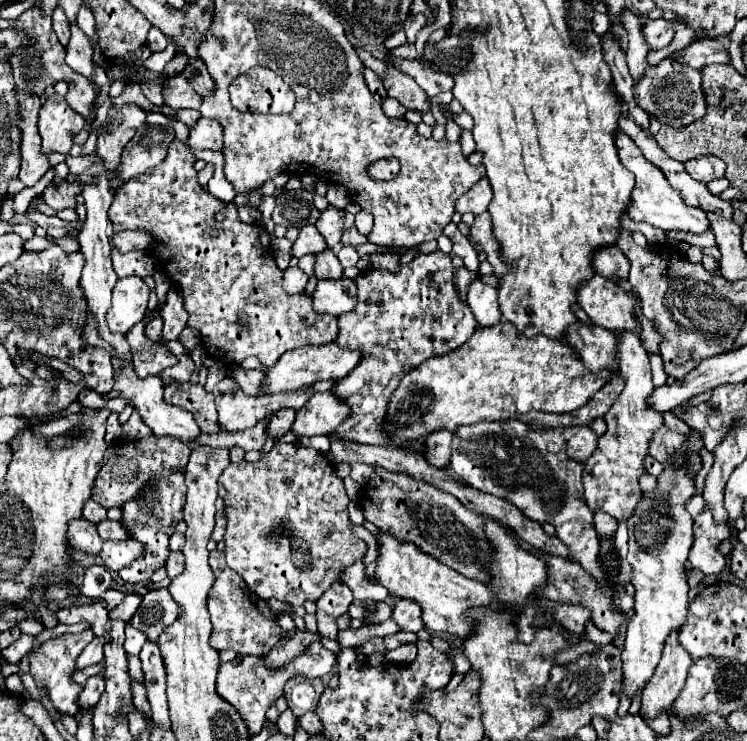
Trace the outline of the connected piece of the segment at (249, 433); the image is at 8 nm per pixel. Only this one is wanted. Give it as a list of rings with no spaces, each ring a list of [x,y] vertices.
[[[269,414],[265,419],[259,420],[256,426],[240,432],[219,433],[209,435],[201,433],[197,437],[199,445],[208,445],[213,448],[228,448],[238,446],[247,451],[259,451],[265,443],[266,425],[271,421],[273,414]]]

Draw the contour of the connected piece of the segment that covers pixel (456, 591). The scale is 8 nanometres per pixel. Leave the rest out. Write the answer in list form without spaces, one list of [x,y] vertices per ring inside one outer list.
[[[379,531],[375,535],[379,545],[379,557],[375,567],[375,581],[389,589],[391,595],[397,595],[399,599],[411,599],[421,605],[421,617],[429,631],[435,633],[451,633],[455,637],[465,637],[471,631],[469,621],[465,619],[467,607],[487,605],[493,599],[493,593],[479,581],[467,579],[461,573],[453,571],[451,567],[445,567],[441,561],[437,561],[431,555],[425,555],[423,551],[417,551],[413,543],[401,543],[399,539],[393,539],[393,535],[385,535]]]

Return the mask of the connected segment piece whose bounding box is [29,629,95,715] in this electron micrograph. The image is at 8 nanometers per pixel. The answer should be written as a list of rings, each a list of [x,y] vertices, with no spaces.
[[[85,629],[77,635],[71,635],[71,633],[65,633],[61,637],[55,637],[47,643],[43,643],[39,649],[33,649],[31,651],[31,657],[29,657],[29,663],[31,663],[31,675],[35,681],[41,681],[47,691],[49,691],[49,699],[53,703],[53,707],[57,707],[61,713],[67,713],[67,715],[75,715],[77,713],[77,695],[81,691],[81,687],[71,679],[73,671],[75,671],[75,659],[79,657],[79,653],[93,641],[93,631],[91,629]]]

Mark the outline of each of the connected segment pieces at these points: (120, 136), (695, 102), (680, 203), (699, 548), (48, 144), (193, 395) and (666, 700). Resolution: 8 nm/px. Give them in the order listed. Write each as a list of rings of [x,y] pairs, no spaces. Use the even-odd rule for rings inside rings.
[[[123,105],[123,107],[111,107],[107,113],[107,121],[101,125],[99,141],[97,141],[97,153],[103,157],[107,169],[111,171],[111,187],[117,189],[121,181],[115,175],[115,169],[119,165],[121,151],[125,143],[135,135],[135,131],[145,123],[147,113],[135,105]]]
[[[661,61],[661,63],[649,67],[645,71],[645,75],[635,83],[635,99],[649,115],[657,115],[661,119],[661,123],[667,123],[671,127],[689,125],[705,115],[701,75],[697,69],[691,69],[691,67],[679,65],[679,63]],[[669,69],[673,73],[669,73]]]
[[[623,131],[617,133],[617,151],[619,151],[621,163],[629,171],[633,171],[635,179],[637,179],[637,185],[633,189],[631,207],[629,207],[629,219],[645,221],[645,223],[649,223],[653,227],[663,229],[665,233],[683,231],[683,233],[701,235],[705,231],[711,231],[711,223],[709,223],[705,211],[699,209],[699,207],[689,207],[685,203],[685,199],[681,199],[681,193],[677,189],[673,189],[669,185],[669,181],[661,175],[661,169],[653,167],[653,163],[643,159],[643,155],[641,155],[641,151],[637,151],[637,145],[633,143],[633,139],[629,139],[629,135],[625,135]]]
[[[705,507],[695,517],[689,563],[707,575],[719,575],[725,569],[725,557],[717,551],[717,545],[729,535],[731,533],[727,523],[713,523],[713,513],[709,511],[709,507]]]
[[[53,93],[45,99],[45,103],[39,109],[39,135],[43,139],[41,151],[43,153],[63,153],[67,155],[73,147],[73,139],[79,131],[83,131],[85,119],[77,115],[61,97],[59,93]]]
[[[169,383],[169,387],[165,387],[165,403],[189,411],[197,419],[201,431],[205,433],[219,431],[215,399],[211,393],[205,391],[205,387],[193,383]]]
[[[671,633],[665,641],[665,651],[655,669],[655,675],[647,683],[641,695],[643,699],[641,717],[645,721],[655,719],[657,715],[665,713],[673,705],[681,689],[685,687],[685,679],[691,663],[693,663],[691,657],[677,641],[677,633]]]

